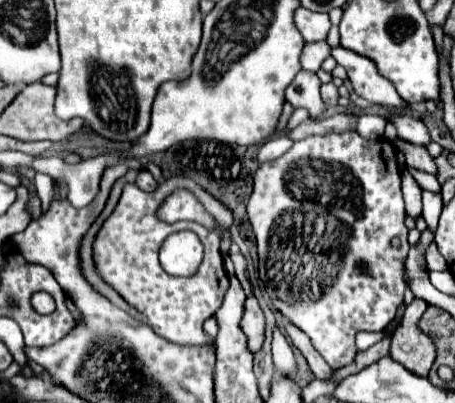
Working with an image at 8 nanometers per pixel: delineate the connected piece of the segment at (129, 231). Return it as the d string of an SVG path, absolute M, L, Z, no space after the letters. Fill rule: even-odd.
M169 177L163 183L157 185L153 193L145 193L137 189L135 183L127 183L123 187L123 193L119 197L119 203L115 211L105 219L96 239L93 243L93 255L97 273L101 279L113 287L133 309L143 313L149 321L149 327L161 335L163 339L177 343L177 345L203 345L209 341L209 337L203 333L203 321L213 317L215 311L223 303L223 295L227 291L227 273L223 271L223 257L219 255L219 235L205 229L199 223L191 221L179 221L179 223L163 223L155 217L155 211L159 207L159 201L165 199L171 191L177 187L187 187L195 193L197 199L209 209L209 211L221 211L221 223L231 227L233 215L227 205L221 205L217 197L207 193L207 189L201 189L193 179L187 177ZM179 229L193 229L199 237L205 241L205 257L201 267L193 277L173 277L169 275L161 263L159 263L159 247L165 241L165 237Z

